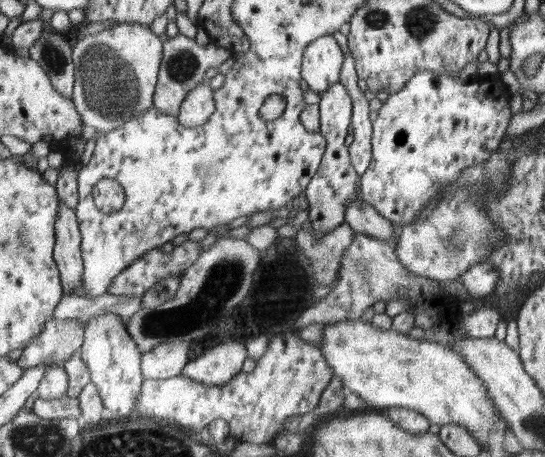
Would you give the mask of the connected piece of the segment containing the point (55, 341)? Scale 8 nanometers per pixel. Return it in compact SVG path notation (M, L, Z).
M51 319L45 329L23 348L17 363L24 370L41 365L61 366L79 352L85 341L85 324L81 320Z

